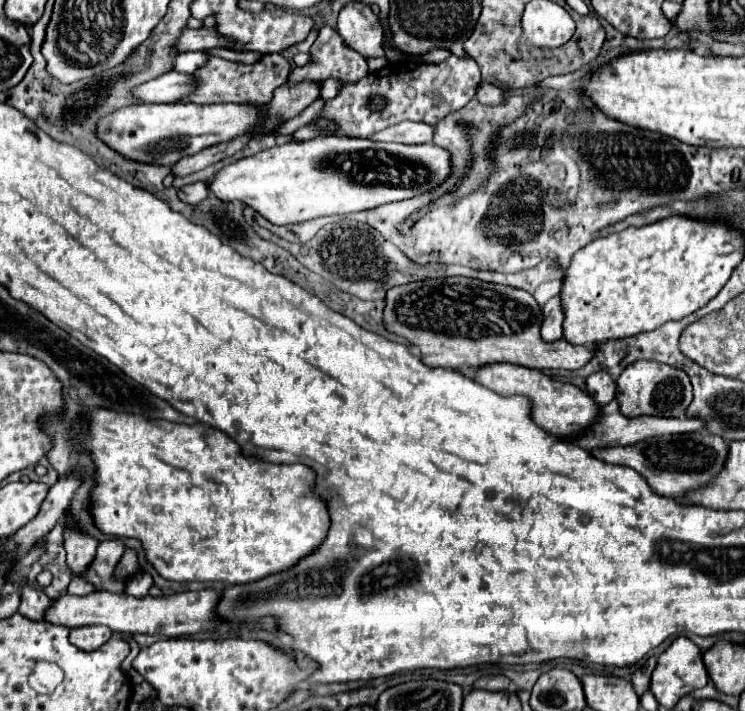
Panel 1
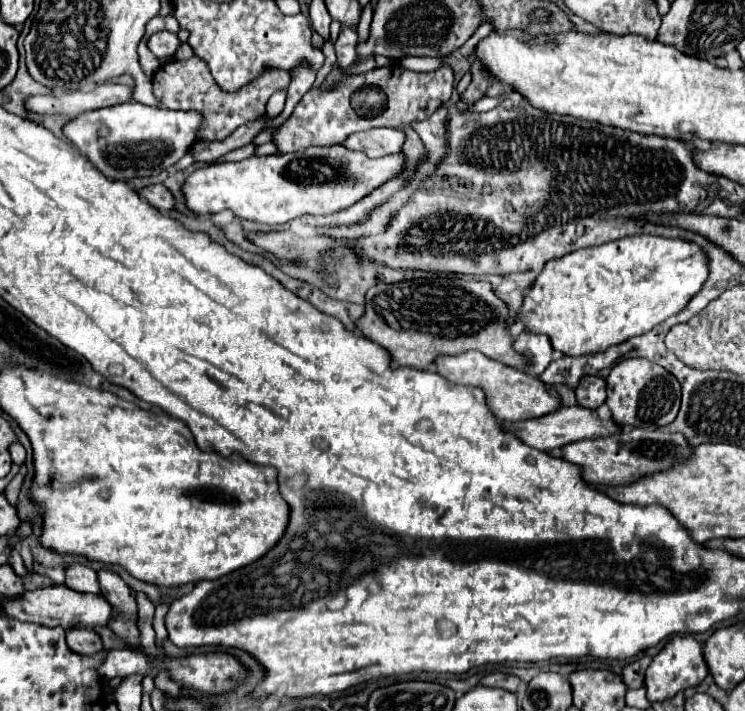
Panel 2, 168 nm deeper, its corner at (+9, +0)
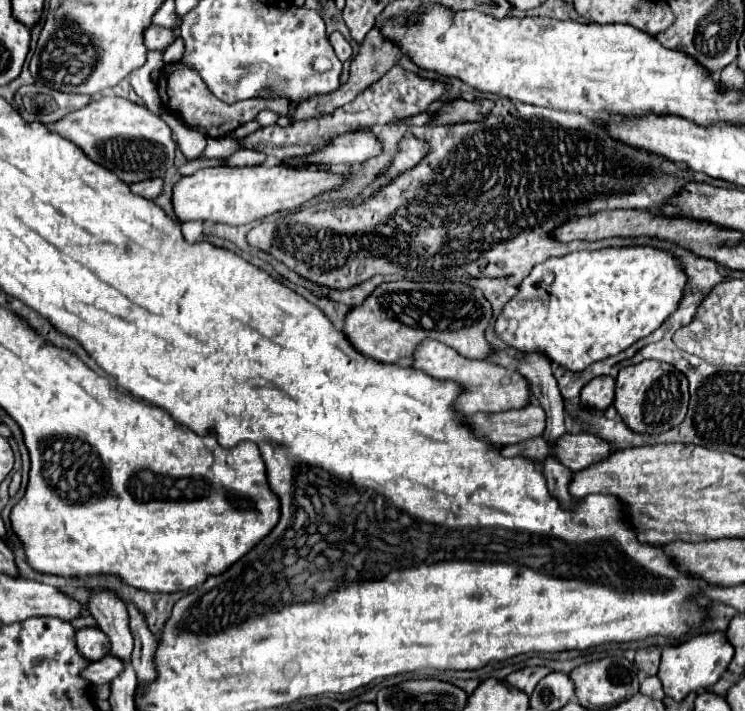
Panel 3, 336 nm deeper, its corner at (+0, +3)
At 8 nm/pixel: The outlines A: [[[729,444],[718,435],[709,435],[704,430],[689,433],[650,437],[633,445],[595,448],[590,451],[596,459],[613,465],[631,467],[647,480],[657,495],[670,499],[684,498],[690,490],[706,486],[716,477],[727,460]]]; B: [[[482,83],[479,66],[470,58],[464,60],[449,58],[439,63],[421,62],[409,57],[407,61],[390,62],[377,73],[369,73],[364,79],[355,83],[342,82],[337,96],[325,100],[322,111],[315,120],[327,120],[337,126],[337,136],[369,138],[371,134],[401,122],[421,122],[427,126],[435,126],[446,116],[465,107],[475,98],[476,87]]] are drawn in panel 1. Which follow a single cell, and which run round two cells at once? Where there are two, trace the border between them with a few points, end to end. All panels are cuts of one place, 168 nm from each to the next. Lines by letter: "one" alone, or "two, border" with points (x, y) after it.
A: one
B: one

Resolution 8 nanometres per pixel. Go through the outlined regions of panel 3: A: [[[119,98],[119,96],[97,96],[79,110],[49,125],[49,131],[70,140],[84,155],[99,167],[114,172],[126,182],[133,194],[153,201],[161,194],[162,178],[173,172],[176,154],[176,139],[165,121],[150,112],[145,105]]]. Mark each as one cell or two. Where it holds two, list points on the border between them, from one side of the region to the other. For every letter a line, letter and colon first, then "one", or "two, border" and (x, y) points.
A: two, border (161, 179), (159, 177), (142, 179), (134, 181), (129, 185)

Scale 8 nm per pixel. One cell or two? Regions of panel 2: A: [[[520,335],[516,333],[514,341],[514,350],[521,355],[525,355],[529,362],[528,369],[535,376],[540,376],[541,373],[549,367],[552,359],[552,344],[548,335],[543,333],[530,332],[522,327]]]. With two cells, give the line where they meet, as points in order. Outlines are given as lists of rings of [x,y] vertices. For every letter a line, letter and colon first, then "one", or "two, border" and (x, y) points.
A: one

